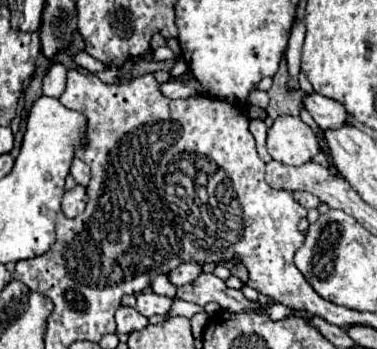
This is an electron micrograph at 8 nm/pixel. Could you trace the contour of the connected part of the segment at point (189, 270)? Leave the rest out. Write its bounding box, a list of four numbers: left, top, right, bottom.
[167,262,202,286]

